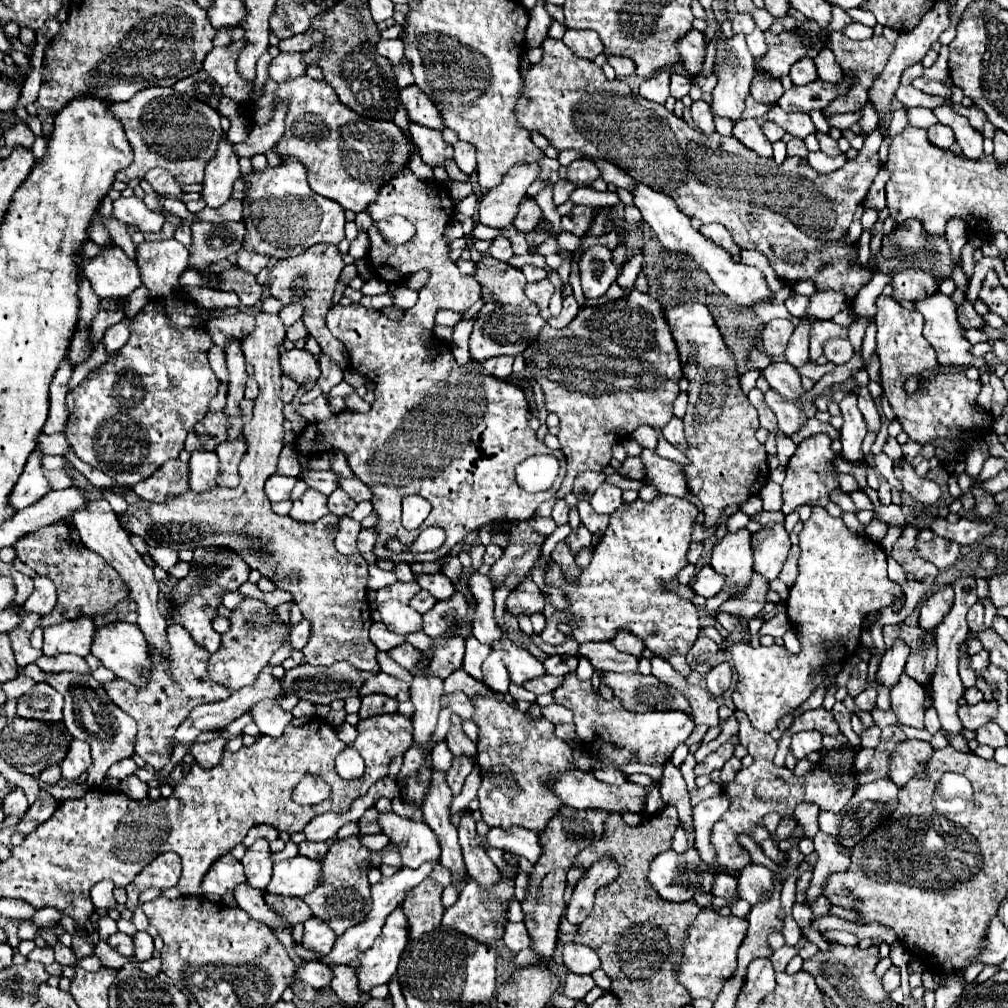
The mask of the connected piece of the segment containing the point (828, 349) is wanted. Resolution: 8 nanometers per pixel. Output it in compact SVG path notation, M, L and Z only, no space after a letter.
M829 340L823 346L823 354L827 356L829 362L833 364L845 364L851 356L853 356L853 348L849 344L849 340Z

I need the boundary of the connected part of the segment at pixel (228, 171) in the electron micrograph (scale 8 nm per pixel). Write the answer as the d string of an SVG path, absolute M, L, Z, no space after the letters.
M227 138L221 140L221 146L215 158L205 168L203 180L203 200L209 208L223 206L233 194L233 182L241 176L237 156L231 150L231 142Z

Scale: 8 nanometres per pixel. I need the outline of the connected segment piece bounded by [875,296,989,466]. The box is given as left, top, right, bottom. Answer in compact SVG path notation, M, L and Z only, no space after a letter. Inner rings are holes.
M889 296L877 298L877 356L881 362L881 386L883 392L903 426L903 430L909 434L911 440L919 444L937 442L935 456L939 464L951 466L955 464L963 454L965 446L971 438L977 434L987 434L987 410L977 404L977 396L981 390L979 380L969 380L965 372L937 372L935 368L943 368L937 362L937 354L929 342L923 338L923 318L917 310L907 310L899 302L895 302ZM929 370L931 376L923 378L923 372ZM917 376L923 384L913 394L907 394L905 382Z

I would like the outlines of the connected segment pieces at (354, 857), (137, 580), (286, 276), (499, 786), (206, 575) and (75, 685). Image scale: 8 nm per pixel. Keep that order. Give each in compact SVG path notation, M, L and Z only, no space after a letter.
M357 836L333 842L329 854L325 854L325 858L321 860L323 882L303 898L313 910L313 914L325 920L337 936L341 936L357 922L363 922L371 910L371 884L367 882L367 874L357 874L357 866L361 866L361 858L365 858L365 854L369 854L369 850L359 844Z
M97 490L87 492L87 508L81 510L79 514L73 516L73 524L81 536L81 542L85 542L85 546L89 546L89 550L97 552L99 556L103 556L119 574L121 578L125 578L125 584L131 590L133 600L137 602L137 626L143 630L147 642L151 646L155 646L161 654L165 654L165 650L169 648L169 644L165 642L165 628L167 628L167 620L161 616L159 608L157 608L157 600L159 600L159 586L157 580L153 576L153 568L149 568L141 554L133 548L131 540L129 540L129 532L121 528L115 512L111 510L109 502L105 498L101 498L97 494Z
M317 244L299 256L279 260L275 264L275 268L271 270L271 276L269 276L269 292L283 306L301 304L303 306L303 318L301 320L303 320L305 328L309 330L309 334L319 342L325 356L329 356L341 370L347 370L349 368L349 352L325 326L325 316L331 308L333 292L335 292L335 286L337 286L337 280L339 280L339 274L343 268L345 268L345 262L343 262L337 246Z
M473 696L473 702L477 702L477 718L473 722L479 726L479 742L477 742L477 764L483 772L483 782L479 788L479 802L481 802L481 814L487 826L497 826L503 830L511 830L513 826L533 830L537 834L543 834L547 830L549 820L557 810L561 810L563 800L553 792L553 774L563 774L569 770L579 770L573 764L573 748L555 736L553 724L545 718L531 720L525 712L515 710L505 700L499 698L477 698Z
M219 546L195 548L195 556L191 564L193 570L189 572L189 576L179 580L179 584L171 590L171 598L177 610L171 612L169 622L181 622L193 634L195 642L215 652L217 646L221 644L221 636L211 628L211 620L217 614L217 606L221 604L223 590L237 590L249 578L249 566L237 552Z
M47 674L47 682L65 698L63 708L63 722L67 730L73 734L73 738L83 740L91 746L93 754L93 766L89 768L87 786L97 788L107 776L107 770L113 762L133 756L133 738L137 734L137 724L129 714L123 710L117 710L113 702L109 702L109 696L105 690L101 690L101 684L91 674Z

